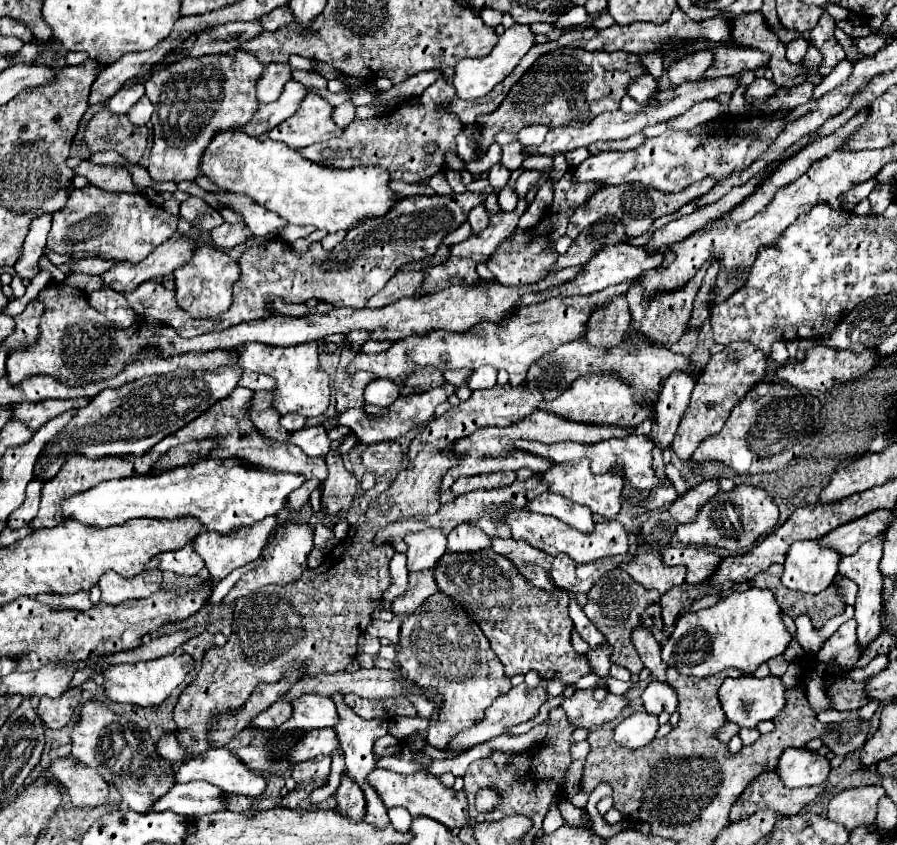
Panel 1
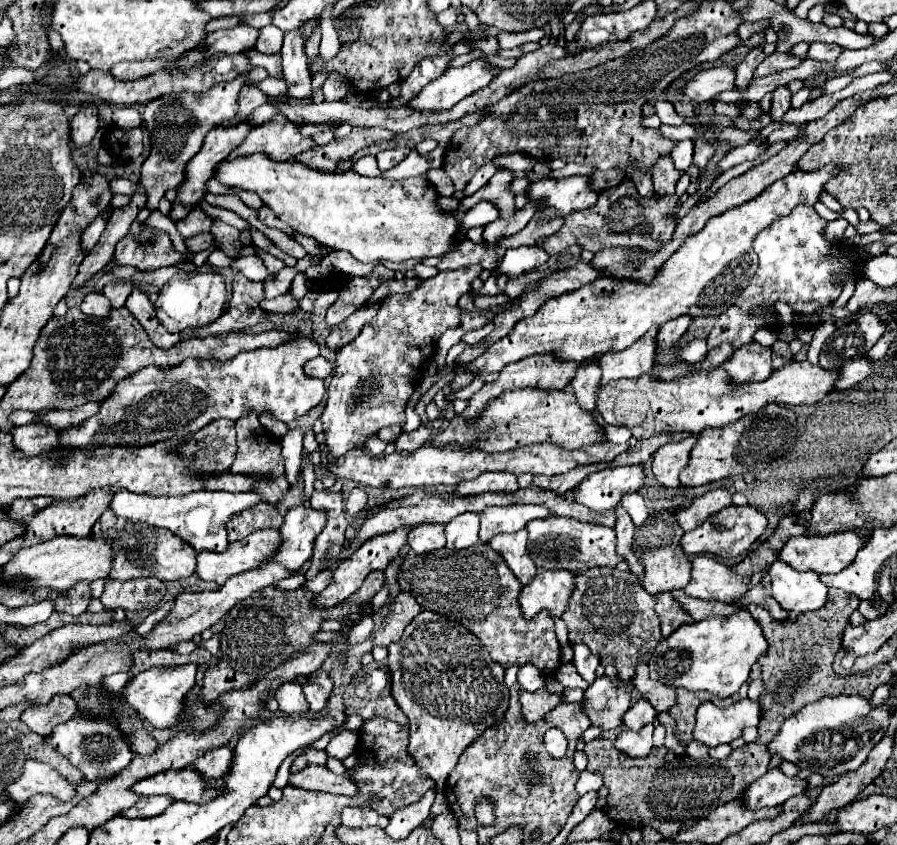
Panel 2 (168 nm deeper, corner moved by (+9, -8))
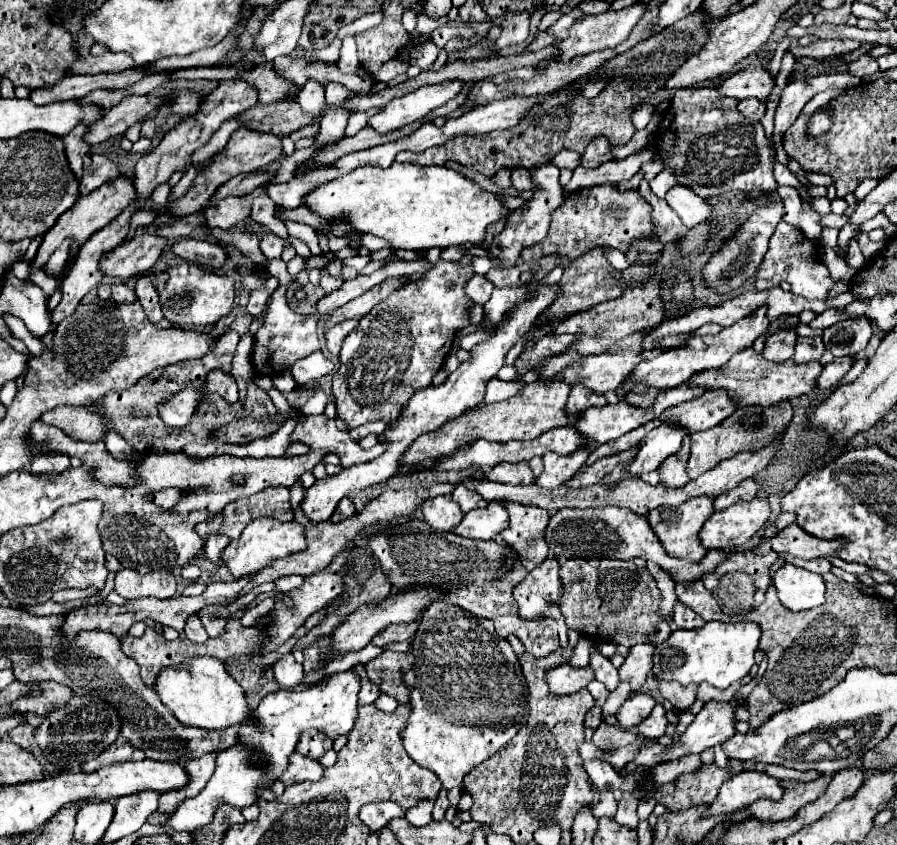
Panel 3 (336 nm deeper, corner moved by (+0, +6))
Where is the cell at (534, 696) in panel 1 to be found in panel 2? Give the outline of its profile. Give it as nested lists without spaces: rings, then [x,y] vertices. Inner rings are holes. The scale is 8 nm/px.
[[[541,688],[537,692],[519,690],[519,702],[521,702],[523,720],[525,722],[537,722],[561,702],[561,696],[549,694],[545,688]]]

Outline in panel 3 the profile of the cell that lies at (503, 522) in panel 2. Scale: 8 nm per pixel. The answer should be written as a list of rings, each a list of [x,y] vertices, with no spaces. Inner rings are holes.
[[[490,502],[482,510],[472,510],[464,514],[462,522],[452,528],[454,534],[472,538],[472,540],[494,540],[500,536],[500,530],[508,528],[508,512],[500,502]]]

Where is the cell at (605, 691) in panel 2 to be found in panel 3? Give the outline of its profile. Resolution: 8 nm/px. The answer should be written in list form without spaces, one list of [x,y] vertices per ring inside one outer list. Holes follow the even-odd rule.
[[[650,642],[644,644],[636,644],[634,648],[630,648],[630,654],[626,656],[626,662],[622,664],[620,672],[620,680],[630,682],[632,690],[640,690],[642,684],[646,682],[650,670],[652,670],[652,654],[654,654],[656,646]]]

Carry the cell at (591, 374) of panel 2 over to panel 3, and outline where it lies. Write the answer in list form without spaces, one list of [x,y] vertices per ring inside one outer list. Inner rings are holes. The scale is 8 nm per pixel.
[[[574,384],[568,402],[566,402],[566,412],[570,414],[580,414],[590,406],[606,406],[606,398],[602,394],[594,394],[588,388],[582,388],[582,384]]]

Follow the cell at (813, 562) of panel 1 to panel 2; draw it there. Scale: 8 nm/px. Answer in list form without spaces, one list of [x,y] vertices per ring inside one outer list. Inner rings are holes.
[[[775,560],[773,572],[769,568],[769,576],[773,574],[773,598],[781,604],[783,610],[789,612],[791,618],[801,612],[819,610],[827,602],[827,586],[821,582],[819,574],[813,570],[799,572],[793,570],[787,562]]]

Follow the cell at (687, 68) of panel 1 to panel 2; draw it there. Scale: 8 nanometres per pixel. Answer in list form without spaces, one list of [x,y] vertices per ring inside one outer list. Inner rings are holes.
[[[729,66],[719,68],[705,68],[699,70],[691,80],[687,80],[681,88],[689,100],[697,104],[707,104],[715,98],[715,94],[723,90],[731,90],[735,86],[735,70]]]

